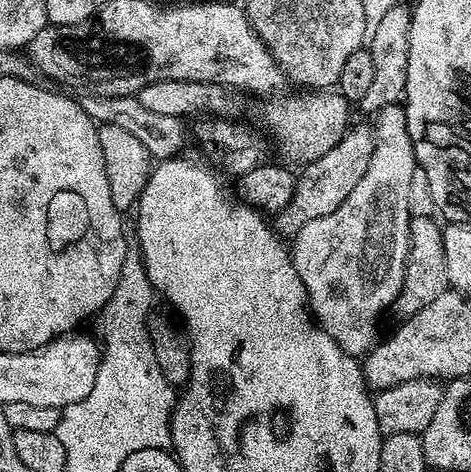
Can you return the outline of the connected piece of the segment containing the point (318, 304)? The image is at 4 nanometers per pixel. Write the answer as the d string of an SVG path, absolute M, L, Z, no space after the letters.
M398 104L383 108L372 123L375 152L371 152L371 164L367 164L367 173L347 200L335 212L303 224L291 240L291 253L295 272L303 280L303 288L309 293L309 309L317 324L322 326L343 348L343 352L354 356L364 356L377 345L377 317L388 311L399 296L405 279L405 265L409 255L408 192L411 176L419 172L415 152L411 148L411 136L407 136L407 116L404 105Z

